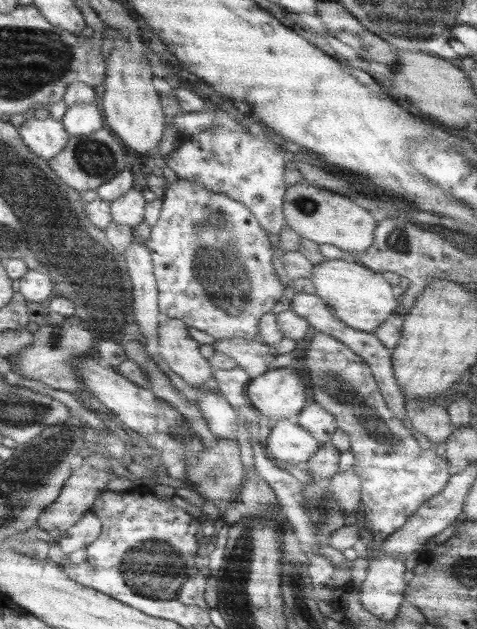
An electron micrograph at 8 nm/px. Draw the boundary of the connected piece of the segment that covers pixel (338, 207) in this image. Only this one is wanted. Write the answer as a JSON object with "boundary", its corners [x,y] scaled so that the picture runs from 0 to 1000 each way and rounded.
{"boundary":[[[631,286],[627,291],[618,294],[610,294],[602,297],[602,304],[595,310],[595,320],[591,328],[591,335],[597,345],[597,356],[602,361],[610,362],[610,366],[616,366],[627,375],[654,382],[656,385],[662,385],[669,390],[698,390],[704,391],[704,394],[715,396],[719,402],[727,402],[727,405],[736,405],[738,413],[740,409],[748,409],[748,405],[757,405],[757,402],[769,399],[769,396],[776,394],[776,391],[782,388],[784,380],[784,369],[788,361],[788,351],[782,348],[782,343],[769,332],[765,332],[765,324],[751,324],[748,321],[740,318],[732,318],[732,315],[723,315],[723,312],[711,312],[711,308],[698,308],[694,304],[686,304],[683,300],[677,302],[677,299],[669,299],[665,296],[652,294],[644,291],[644,288]]]}

